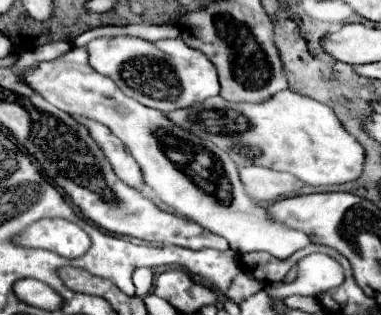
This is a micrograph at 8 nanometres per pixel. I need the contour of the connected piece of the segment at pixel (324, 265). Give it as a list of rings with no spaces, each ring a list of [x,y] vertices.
[[[312,253],[298,261],[298,275],[292,283],[268,285],[266,291],[274,299],[284,299],[290,295],[310,295],[318,299],[326,289],[336,287],[342,281],[342,265],[334,257],[324,253]]]

